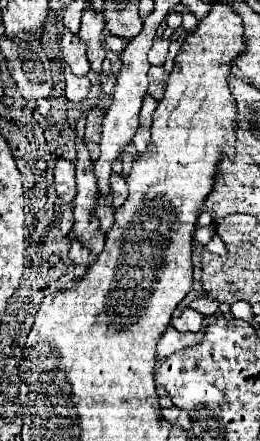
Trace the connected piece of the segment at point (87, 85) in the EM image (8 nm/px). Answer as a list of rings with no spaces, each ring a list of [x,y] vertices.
[[[65,71],[65,83],[67,83],[65,97],[73,103],[81,103],[91,89],[91,81],[87,77],[75,77],[71,71]]]

